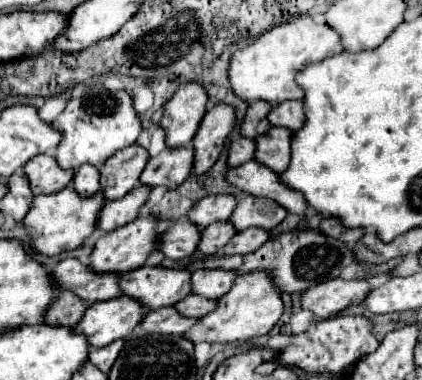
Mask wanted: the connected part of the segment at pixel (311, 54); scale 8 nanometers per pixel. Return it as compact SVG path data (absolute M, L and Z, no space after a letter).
M298 17L288 23L272 27L262 37L258 37L252 45L238 49L230 59L228 81L234 95L248 103L256 99L262 99L268 103L302 99L302 89L298 89L294 75L302 67L310 63L318 63L324 57L332 57L340 51L342 51L342 45L334 29L330 29L326 23L316 23L312 17Z

